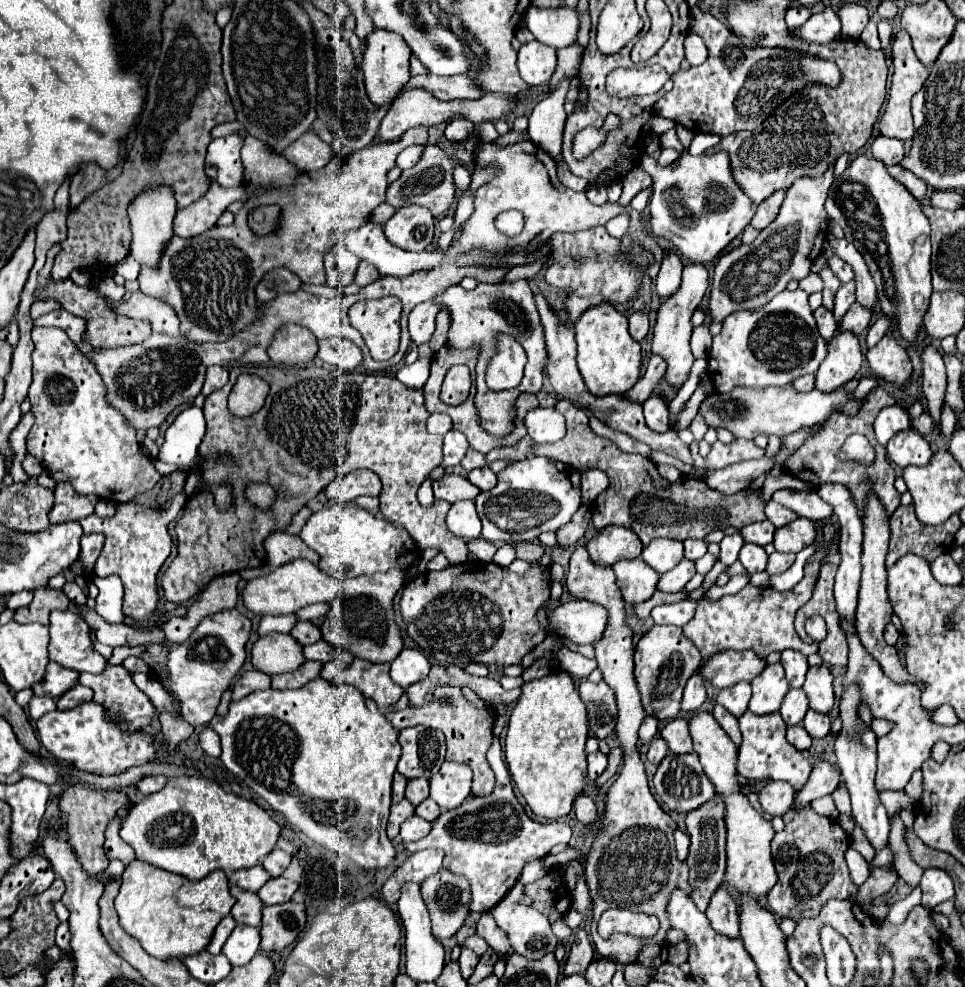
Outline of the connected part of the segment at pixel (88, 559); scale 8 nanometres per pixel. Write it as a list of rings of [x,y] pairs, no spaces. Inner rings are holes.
[[[85,534],[81,538],[81,560],[85,562],[87,572],[93,570],[95,560],[103,550],[103,544],[105,544],[105,534]]]

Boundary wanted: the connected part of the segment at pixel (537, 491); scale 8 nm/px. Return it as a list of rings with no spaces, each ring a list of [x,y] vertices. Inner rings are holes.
[[[537,456],[521,460],[499,472],[499,482],[493,490],[481,492],[475,498],[479,518],[483,522],[481,536],[489,542],[533,542],[543,532],[555,532],[571,520],[581,506],[579,472],[559,460]]]

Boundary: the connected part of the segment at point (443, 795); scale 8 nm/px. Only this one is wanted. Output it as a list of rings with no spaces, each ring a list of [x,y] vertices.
[[[443,762],[441,770],[429,782],[431,798],[441,806],[441,810],[461,806],[471,794],[471,770],[459,762]]]

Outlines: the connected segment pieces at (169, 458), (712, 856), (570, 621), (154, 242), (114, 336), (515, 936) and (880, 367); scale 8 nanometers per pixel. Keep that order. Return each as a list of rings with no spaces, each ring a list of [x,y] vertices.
[[[189,406],[167,428],[165,444],[159,450],[159,460],[177,464],[181,468],[191,468],[203,434],[205,434],[203,412],[197,406]]]
[[[713,796],[713,800],[705,802],[701,808],[687,814],[685,824],[687,832],[691,836],[691,848],[687,856],[689,864],[689,880],[693,886],[693,902],[695,906],[705,912],[709,906],[709,900],[713,892],[721,886],[725,876],[725,832],[723,832],[723,814],[725,806],[719,796]]]
[[[571,600],[553,612],[553,624],[559,636],[575,644],[595,644],[607,628],[607,610],[589,600]]]
[[[159,186],[157,190],[145,192],[133,200],[133,204],[129,206],[129,220],[131,220],[131,232],[133,232],[131,256],[139,264],[151,266],[151,268],[155,268],[159,264],[161,252],[167,248],[169,240],[175,236],[173,226],[171,226],[175,212],[177,212],[175,196],[173,196],[171,188],[167,188],[167,186]]]
[[[49,280],[45,288],[39,290],[37,294],[39,300],[59,300],[63,304],[63,308],[75,316],[81,316],[87,320],[87,332],[85,338],[97,346],[97,348],[117,348],[117,346],[129,346],[129,344],[137,344],[143,342],[145,338],[151,336],[151,326],[149,322],[143,320],[133,320],[127,316],[117,316],[111,306],[105,302],[103,296],[99,296],[95,290],[91,290],[89,286],[79,286],[73,280],[63,280],[63,282],[53,282]]]
[[[517,882],[513,886],[513,890],[491,910],[491,914],[493,914],[495,922],[497,922],[497,926],[501,930],[505,930],[505,934],[507,934],[511,946],[515,948],[515,952],[529,958],[529,960],[535,960],[535,958],[541,958],[541,956],[553,952],[555,946],[557,946],[557,938],[555,938],[555,934],[551,930],[549,920],[541,912],[533,910],[531,906],[519,904],[521,898],[523,898],[523,884]]]
[[[887,334],[877,342],[877,346],[867,350],[867,362],[877,378],[889,380],[897,386],[903,386],[913,372],[907,350]]]

